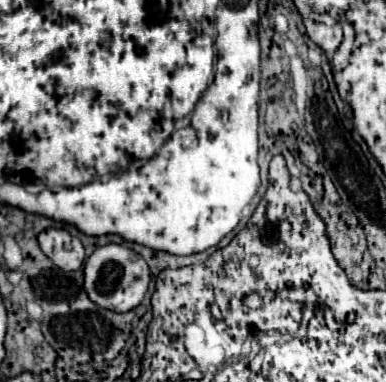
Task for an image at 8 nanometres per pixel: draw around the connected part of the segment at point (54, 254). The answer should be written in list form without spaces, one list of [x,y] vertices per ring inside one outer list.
[[[47,228],[39,234],[41,250],[61,270],[79,270],[85,260],[83,244],[77,236],[71,236],[63,228]]]

